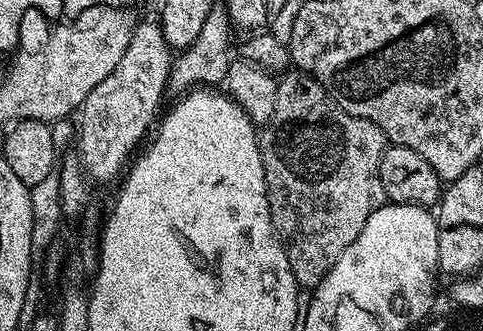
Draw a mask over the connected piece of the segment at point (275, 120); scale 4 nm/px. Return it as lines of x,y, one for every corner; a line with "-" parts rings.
292,69
284,73
278,83
273,116
262,127
259,138
269,212
296,286
314,288
325,280
333,264
337,264
341,252
345,252
345,248
361,236
365,220
369,220
369,216
373,216
373,212
387,202
385,188
381,188
381,156
389,143
377,124
345,112
318,80
310,78
302,70

